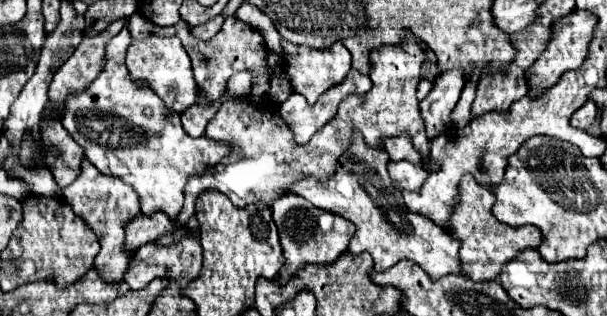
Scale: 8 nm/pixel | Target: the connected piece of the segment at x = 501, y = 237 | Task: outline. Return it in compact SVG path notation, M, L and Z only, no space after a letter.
M467 174L461 180L461 195L457 197L457 207L453 207L453 215L449 217L449 227L445 227L445 231L449 231L457 241L461 241L461 253L459 253L461 269L473 281L493 281L493 279L497 279L499 273L501 273L501 267L509 259L515 259L523 249L529 249L529 247L535 249L541 243L541 231L537 227L533 227L533 225L513 229L513 227L507 227L507 225L499 223L491 215L493 203L495 203L495 195L491 195L489 189L481 187L471 175Z

